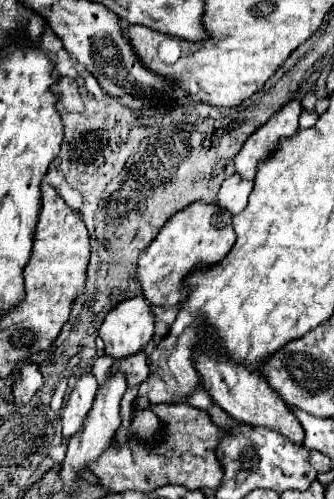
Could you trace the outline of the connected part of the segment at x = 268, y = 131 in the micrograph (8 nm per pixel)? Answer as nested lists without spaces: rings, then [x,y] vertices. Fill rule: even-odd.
[[[298,100],[288,102],[280,112],[276,112],[262,128],[258,128],[242,146],[242,150],[234,158],[236,172],[252,180],[256,166],[272,156],[278,150],[278,144],[282,138],[292,138],[298,132],[298,116],[302,112],[302,106]]]

